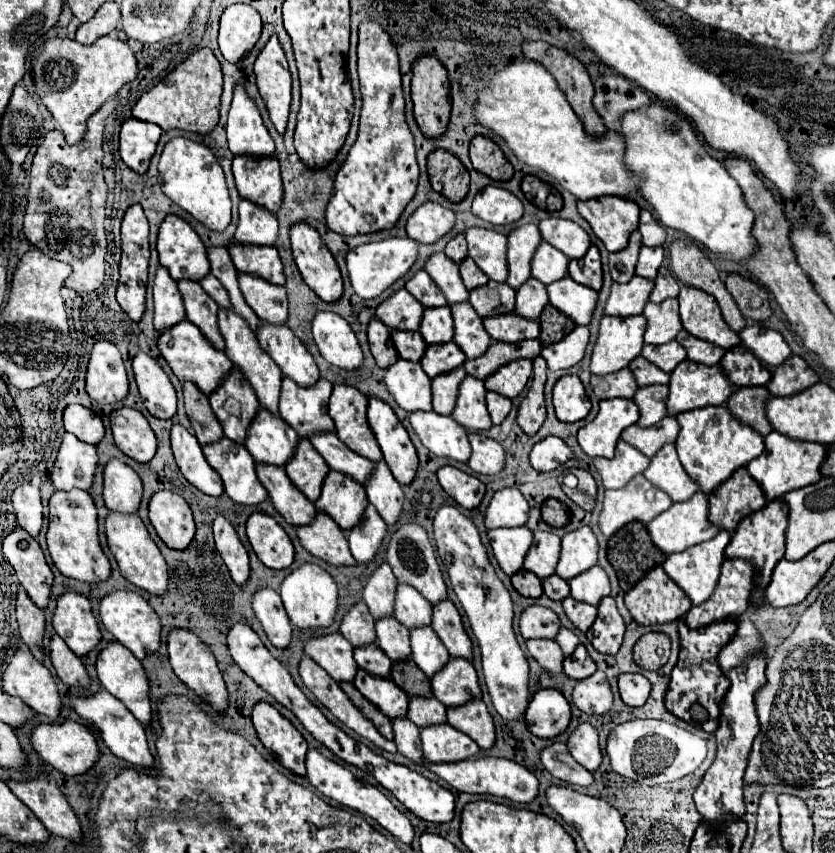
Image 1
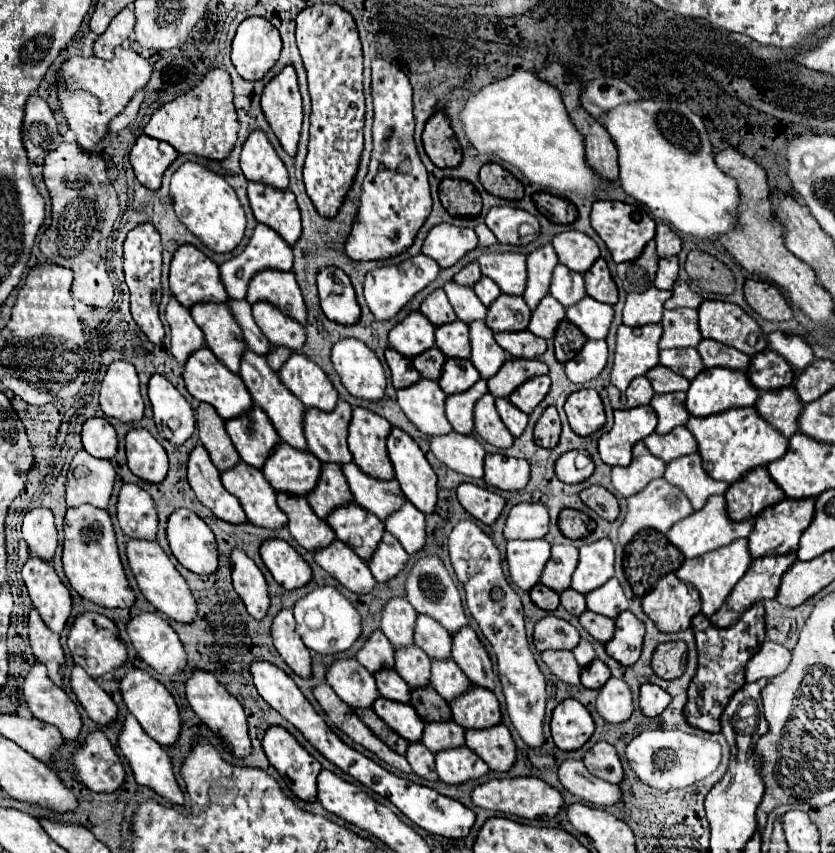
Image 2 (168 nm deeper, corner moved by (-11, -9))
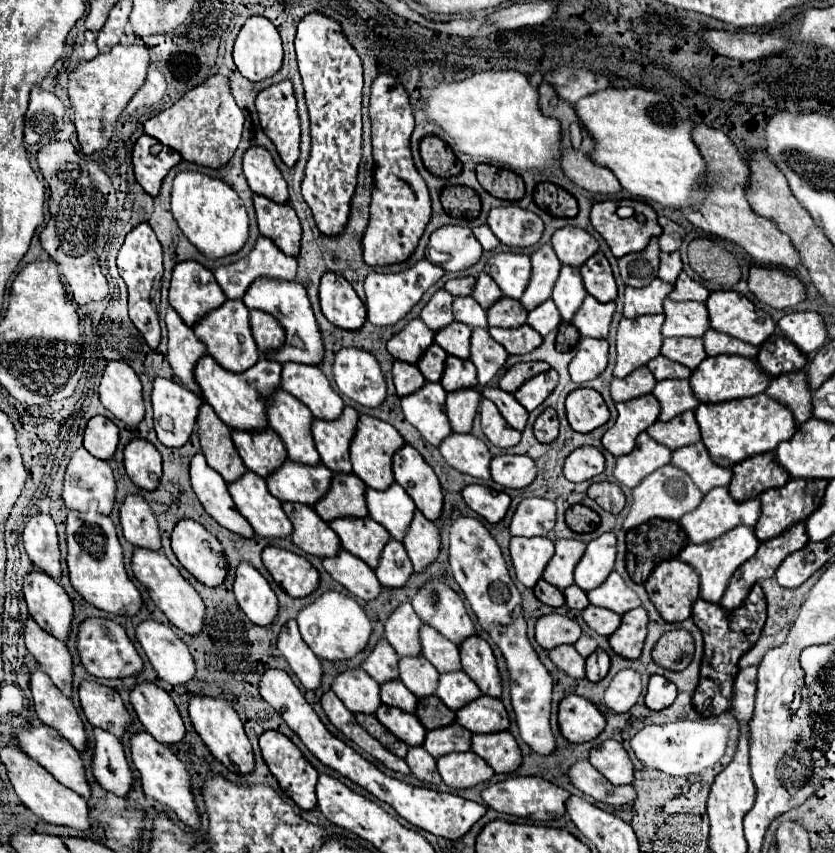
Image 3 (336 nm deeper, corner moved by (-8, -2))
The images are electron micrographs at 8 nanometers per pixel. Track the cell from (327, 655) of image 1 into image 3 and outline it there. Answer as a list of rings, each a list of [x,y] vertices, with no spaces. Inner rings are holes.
[[[361,667],[339,673],[331,689],[351,713],[375,713],[381,705],[379,683],[375,679],[369,679]]]

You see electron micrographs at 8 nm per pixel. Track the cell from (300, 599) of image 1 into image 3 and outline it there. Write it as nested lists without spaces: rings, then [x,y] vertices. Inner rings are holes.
[[[325,591],[311,605],[305,605],[297,615],[297,623],[303,641],[311,647],[311,651],[319,659],[329,659],[329,661],[355,657],[367,645],[371,635],[371,621],[367,619],[361,605],[339,591]]]

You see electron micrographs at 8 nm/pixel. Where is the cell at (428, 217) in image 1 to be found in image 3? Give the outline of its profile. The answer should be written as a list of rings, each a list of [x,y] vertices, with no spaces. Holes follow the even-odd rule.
[[[443,225],[439,229],[435,229],[429,237],[429,249],[435,249],[441,257],[441,261],[431,261],[431,263],[439,263],[445,271],[463,271],[467,267],[471,267],[479,257],[481,257],[481,245],[475,239],[473,231],[469,227],[461,227],[461,225]]]

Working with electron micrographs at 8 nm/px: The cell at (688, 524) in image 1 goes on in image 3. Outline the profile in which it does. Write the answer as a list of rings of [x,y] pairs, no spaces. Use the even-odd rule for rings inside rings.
[[[717,487],[713,491],[709,491],[703,501],[699,503],[697,509],[693,509],[691,513],[683,515],[679,519],[679,525],[683,527],[683,531],[687,533],[689,541],[691,543],[709,543],[717,537],[721,537],[723,533],[727,533],[729,529],[733,527],[739,527],[739,525],[747,525],[747,527],[755,527],[757,519],[759,519],[759,499],[749,499],[749,501],[743,501],[743,503],[735,503],[731,497],[729,497],[729,491],[727,487]]]

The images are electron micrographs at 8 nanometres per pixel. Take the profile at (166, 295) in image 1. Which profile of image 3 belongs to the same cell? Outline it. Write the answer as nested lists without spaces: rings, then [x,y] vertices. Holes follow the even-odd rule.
[[[167,307],[165,323],[169,329],[167,357],[171,363],[171,369],[191,391],[201,395],[199,387],[193,379],[193,367],[205,355],[205,343],[201,343],[197,339],[197,335],[193,335],[193,329],[177,315],[177,311],[173,307]]]

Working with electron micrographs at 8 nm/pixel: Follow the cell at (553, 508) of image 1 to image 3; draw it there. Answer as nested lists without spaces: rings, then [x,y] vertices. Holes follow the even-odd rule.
[[[573,505],[565,513],[565,521],[567,521],[567,527],[575,533],[589,533],[597,529],[599,515],[585,505]]]

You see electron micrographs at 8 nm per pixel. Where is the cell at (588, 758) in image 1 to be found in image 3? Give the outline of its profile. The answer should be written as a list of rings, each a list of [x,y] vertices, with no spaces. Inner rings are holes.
[[[607,739],[601,743],[601,747],[591,749],[589,763],[601,775],[605,775],[613,785],[623,785],[633,781],[633,763],[623,745],[615,739]]]

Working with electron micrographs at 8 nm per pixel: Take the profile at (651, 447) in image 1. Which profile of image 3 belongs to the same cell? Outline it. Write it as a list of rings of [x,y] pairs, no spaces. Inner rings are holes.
[[[685,411],[685,413],[677,415],[675,419],[667,421],[667,423],[655,421],[655,423],[647,429],[647,433],[649,433],[651,439],[655,439],[657,443],[669,447],[671,451],[701,441],[699,425],[697,425],[697,421],[695,421],[693,411]]]

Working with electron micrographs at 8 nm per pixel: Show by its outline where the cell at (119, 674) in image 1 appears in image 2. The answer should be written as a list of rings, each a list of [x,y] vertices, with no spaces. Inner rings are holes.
[[[130,668],[128,674],[124,676],[124,680],[120,682],[120,690],[122,690],[122,698],[124,698],[130,714],[140,722],[140,726],[144,728],[144,732],[150,738],[154,738],[162,746],[172,746],[178,740],[180,724],[182,724],[180,712],[178,712],[174,696],[158,680],[154,680],[144,670]]]

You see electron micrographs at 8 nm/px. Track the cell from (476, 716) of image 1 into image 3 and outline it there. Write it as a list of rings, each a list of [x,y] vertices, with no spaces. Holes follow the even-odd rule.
[[[509,731],[475,733],[471,737],[471,749],[485,759],[495,773],[511,773],[521,763],[521,749]]]

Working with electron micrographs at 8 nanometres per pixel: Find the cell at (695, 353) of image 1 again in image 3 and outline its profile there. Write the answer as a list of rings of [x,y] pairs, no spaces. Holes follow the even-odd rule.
[[[709,329],[701,339],[707,355],[741,355],[747,359],[755,359],[759,351],[759,347],[751,347],[749,343],[741,343],[739,339],[733,339],[725,333],[717,333],[713,329]]]

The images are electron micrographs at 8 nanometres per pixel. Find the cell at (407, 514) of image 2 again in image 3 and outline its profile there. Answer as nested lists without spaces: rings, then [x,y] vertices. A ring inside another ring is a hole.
[[[415,511],[413,521],[407,527],[407,533],[403,537],[403,545],[407,549],[409,559],[413,561],[413,569],[423,571],[439,555],[441,541],[439,541],[439,531],[435,523],[425,519],[421,511]]]

